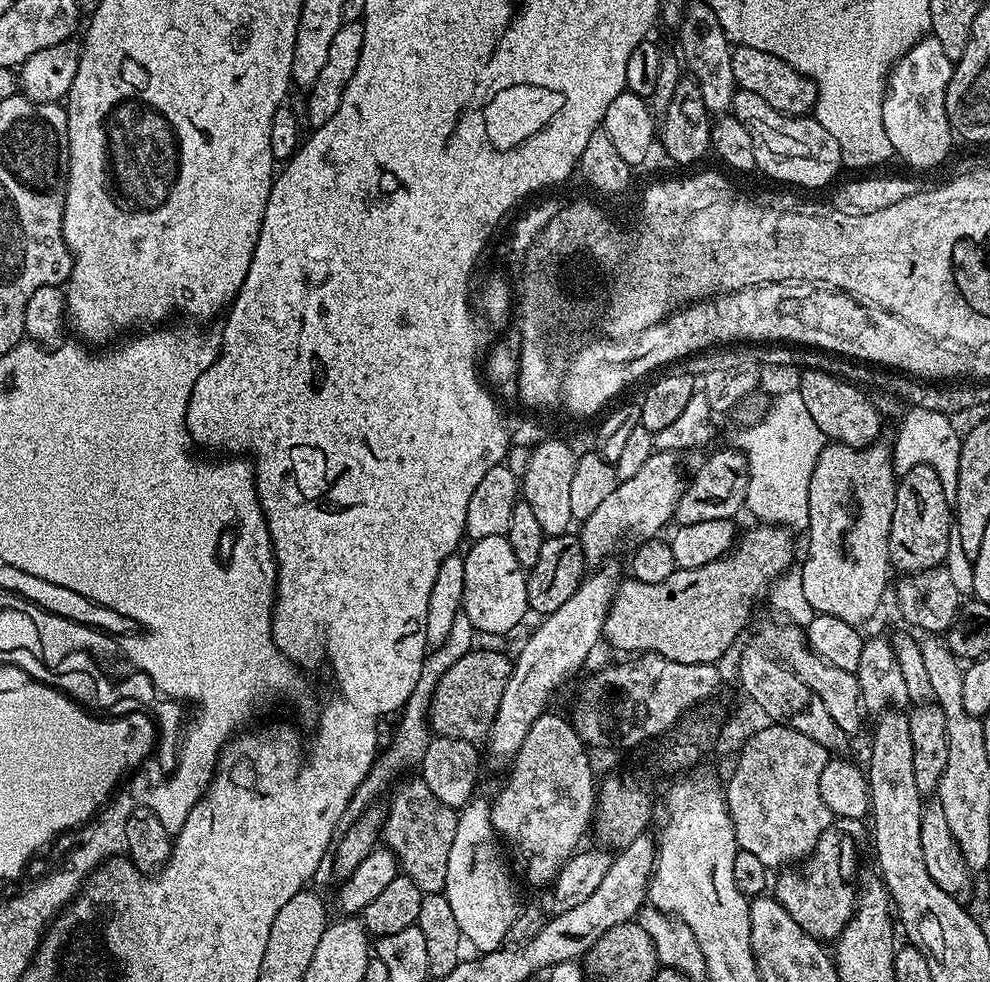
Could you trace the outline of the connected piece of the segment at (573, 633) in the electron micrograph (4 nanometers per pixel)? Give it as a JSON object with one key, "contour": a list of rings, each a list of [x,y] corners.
{"contour":[[[601,563],[595,569],[597,572],[589,571],[578,590],[574,590],[574,598],[569,598],[563,606],[558,606],[558,610],[543,617],[539,621],[541,624],[521,646],[520,653],[514,656],[512,674],[504,687],[498,714],[486,737],[488,752],[494,759],[511,761],[526,734],[530,734],[530,726],[534,726],[534,722],[549,707],[548,699],[555,694],[556,687],[566,683],[587,662],[596,643],[601,643],[606,614],[622,579],[619,566],[612,563]]]}

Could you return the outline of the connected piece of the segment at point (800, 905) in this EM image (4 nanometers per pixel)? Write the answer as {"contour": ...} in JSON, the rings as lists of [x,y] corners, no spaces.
{"contour":[[[833,819],[831,826],[824,831],[818,838],[818,842],[814,846],[814,850],[803,861],[801,872],[792,872],[796,870],[784,870],[779,873],[780,876],[775,877],[776,889],[774,895],[776,901],[786,910],[786,914],[790,914],[790,918],[794,918],[794,922],[798,922],[798,926],[802,926],[802,930],[806,934],[810,934],[814,939],[821,942],[835,941],[836,937],[842,934],[842,930],[850,922],[852,912],[856,909],[856,898],[858,888],[854,881],[856,876],[856,831],[859,830],[861,821],[859,819]]]}

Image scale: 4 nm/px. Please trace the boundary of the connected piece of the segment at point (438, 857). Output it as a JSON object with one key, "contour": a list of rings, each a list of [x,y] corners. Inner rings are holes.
{"contour":[[[422,778],[416,780],[408,780],[405,784],[397,783],[395,785],[396,793],[392,796],[392,801],[388,804],[388,812],[386,808],[386,815],[382,820],[382,840],[387,848],[396,855],[396,863],[399,871],[419,886],[420,891],[425,892],[443,892],[446,886],[446,862],[450,862],[450,846],[454,843],[454,830],[458,830],[458,812],[457,809],[450,807],[446,802],[442,802],[442,798],[437,798],[434,795],[434,790],[430,790],[430,786],[426,786],[426,782]]]}

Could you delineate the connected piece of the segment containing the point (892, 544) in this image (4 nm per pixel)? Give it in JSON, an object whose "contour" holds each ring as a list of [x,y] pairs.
{"contour":[[[914,465],[906,474],[899,477],[896,485],[896,501],[894,502],[894,518],[890,522],[888,535],[888,559],[891,567],[904,568],[900,570],[923,570],[933,566],[940,566],[947,558],[947,543],[954,529],[954,512],[950,507],[950,499],[943,493],[942,482],[938,474],[926,465]]]}

